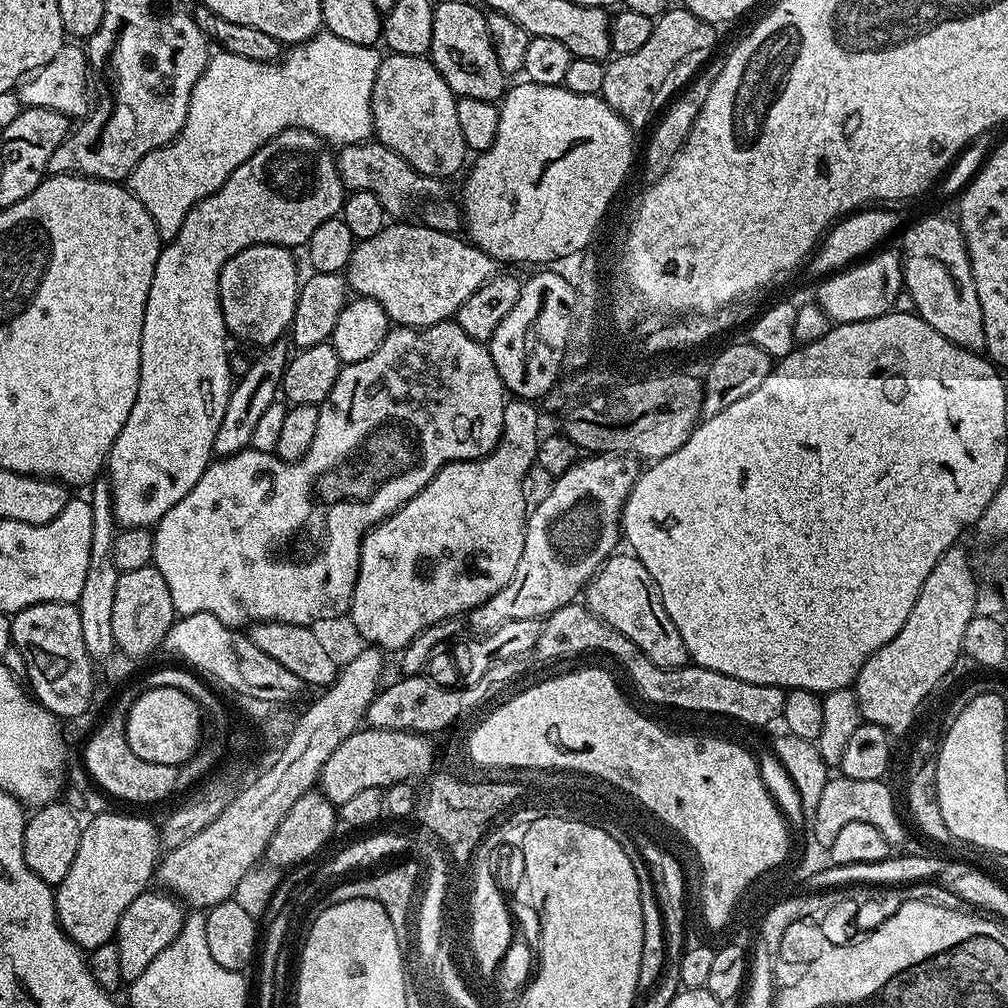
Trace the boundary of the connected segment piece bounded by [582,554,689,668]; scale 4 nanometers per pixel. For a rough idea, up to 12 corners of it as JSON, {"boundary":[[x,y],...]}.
{"boundary":[[613,554],[582,593],[663,668],[689,663],[650,570]]}

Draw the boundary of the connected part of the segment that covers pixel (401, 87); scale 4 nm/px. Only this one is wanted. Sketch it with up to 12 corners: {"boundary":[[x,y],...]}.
{"boundary":[[385,55],[375,139],[433,178],[465,167],[457,99],[428,56]]}

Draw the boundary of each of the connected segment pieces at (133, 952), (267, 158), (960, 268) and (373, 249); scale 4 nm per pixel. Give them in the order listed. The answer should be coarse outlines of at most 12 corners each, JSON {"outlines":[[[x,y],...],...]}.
{"outlines":[[[145,890],[118,922],[122,978],[178,938],[186,912],[163,890]],[[282,130],[161,247],[117,525],[214,460],[234,387],[220,271],[341,215],[333,149]],[[959,223],[904,236],[911,307],[959,348],[983,353],[982,306]],[[392,222],[352,249],[356,296],[393,325],[448,312],[448,240]]]}

